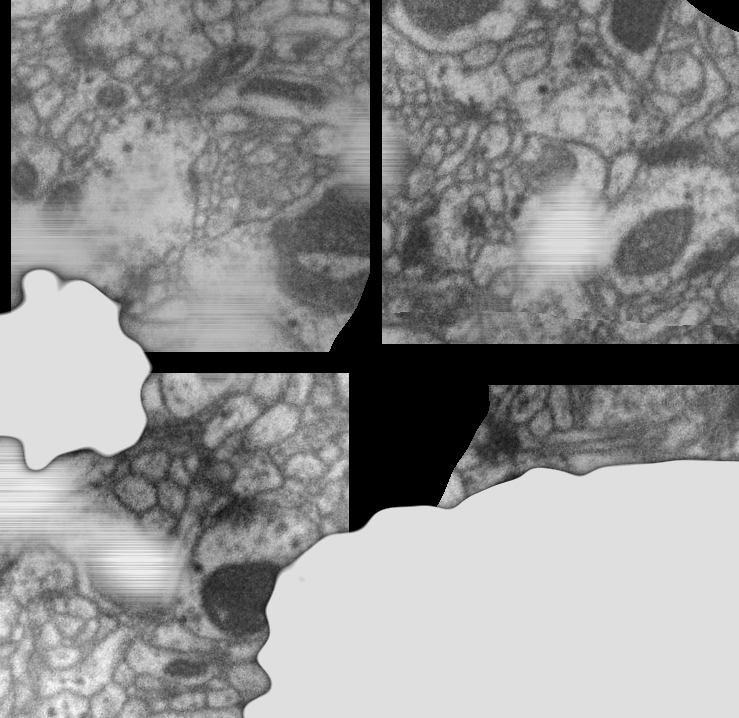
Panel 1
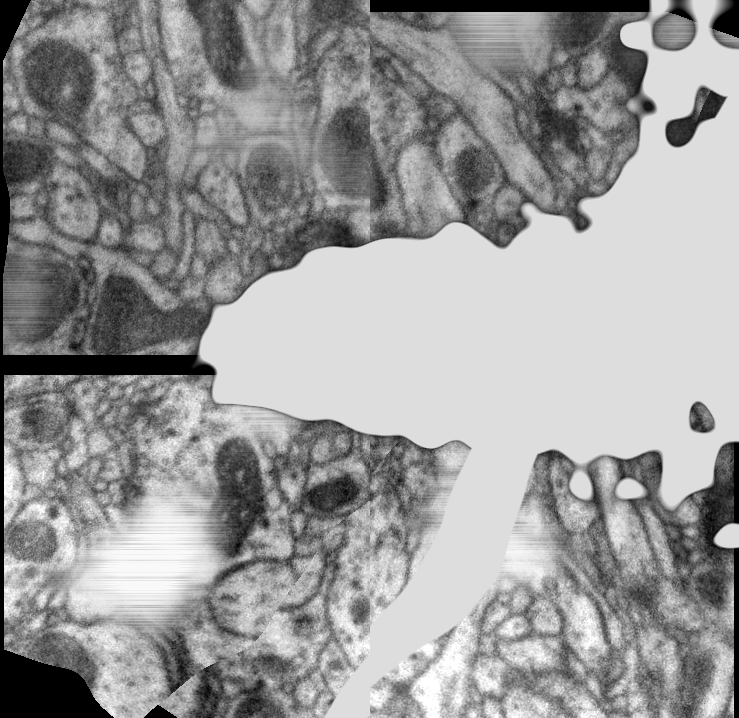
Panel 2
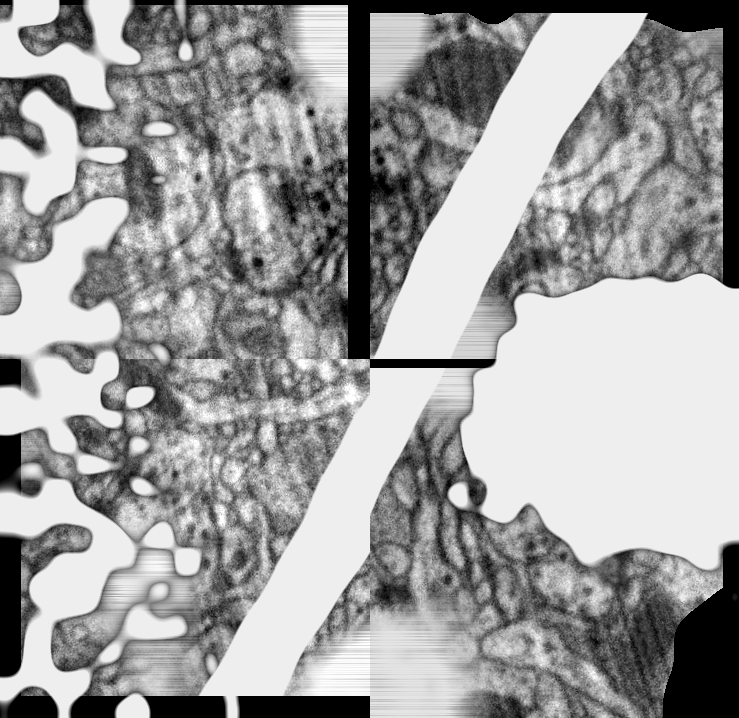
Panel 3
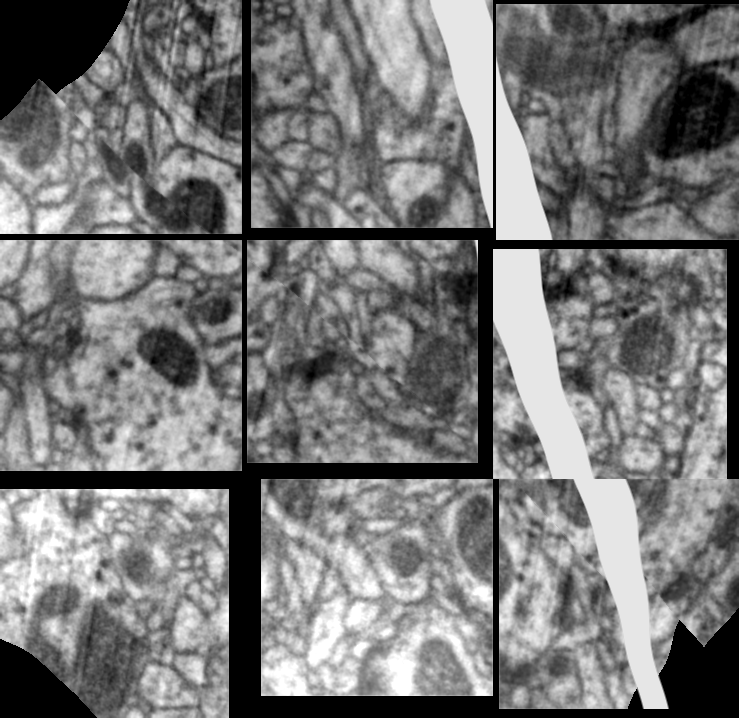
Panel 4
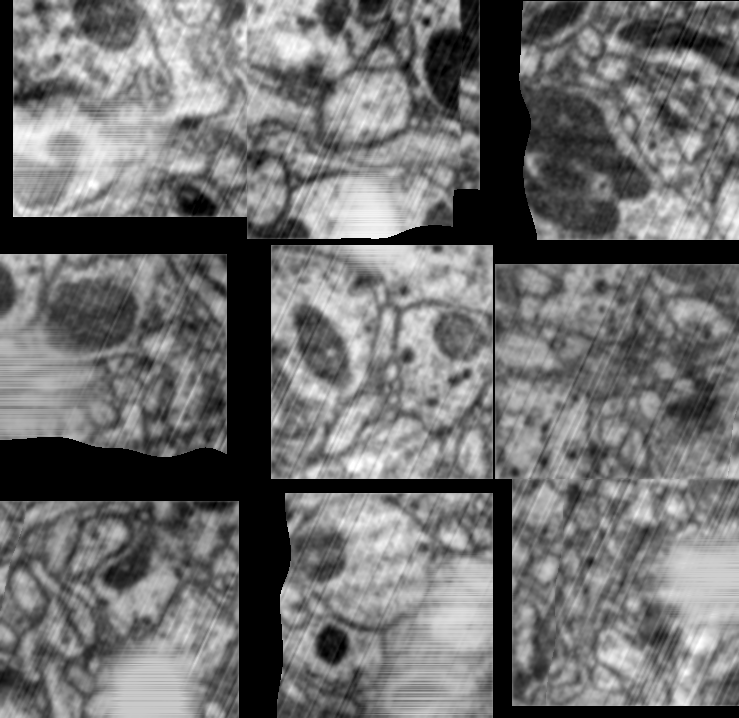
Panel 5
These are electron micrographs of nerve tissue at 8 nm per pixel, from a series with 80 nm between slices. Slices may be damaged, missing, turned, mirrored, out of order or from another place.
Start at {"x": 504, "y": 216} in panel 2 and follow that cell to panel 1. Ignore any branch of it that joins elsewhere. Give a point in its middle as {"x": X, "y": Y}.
{"x": 495, "y": 138}

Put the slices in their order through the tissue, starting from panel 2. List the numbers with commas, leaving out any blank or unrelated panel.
2, 4, 1, 5, 3

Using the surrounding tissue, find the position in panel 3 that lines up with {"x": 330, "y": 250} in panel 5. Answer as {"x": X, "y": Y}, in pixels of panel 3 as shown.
{"x": 171, "y": 107}

